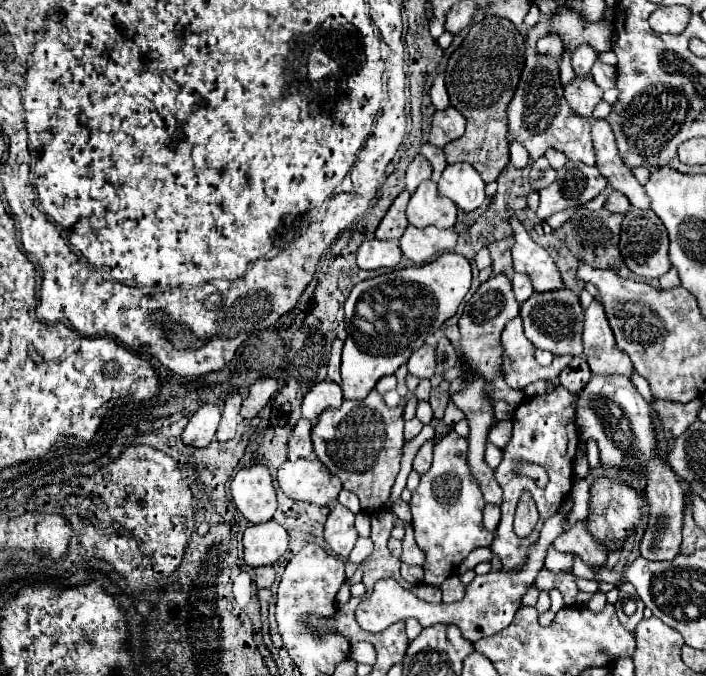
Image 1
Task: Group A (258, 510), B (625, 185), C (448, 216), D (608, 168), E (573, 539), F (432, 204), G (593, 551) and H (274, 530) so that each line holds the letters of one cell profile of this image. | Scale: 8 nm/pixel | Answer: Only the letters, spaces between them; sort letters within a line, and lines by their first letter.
A
B D
C F
E G
H

